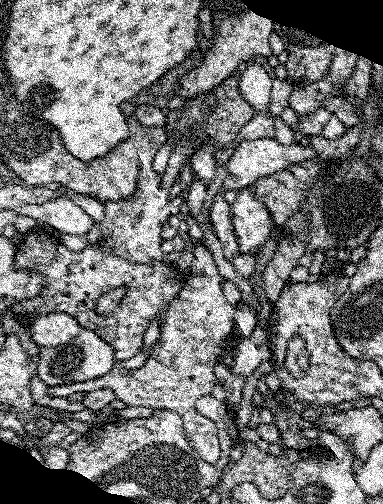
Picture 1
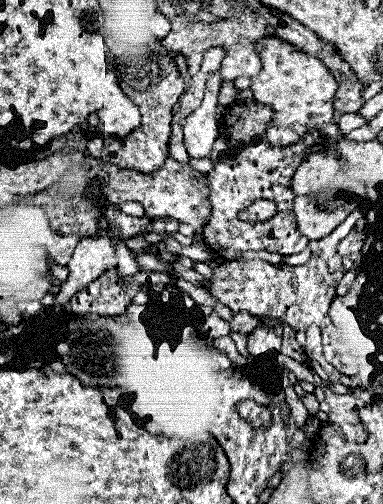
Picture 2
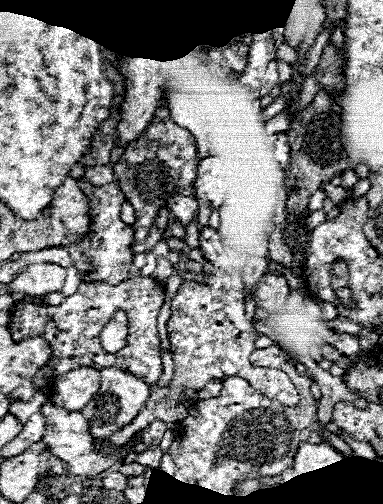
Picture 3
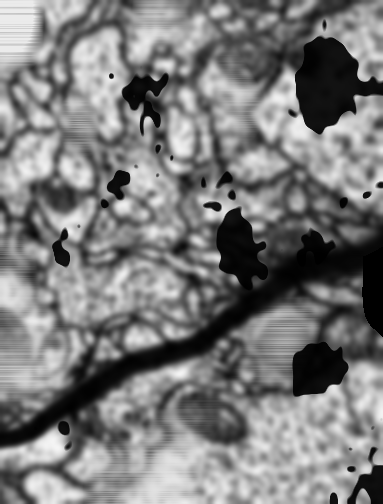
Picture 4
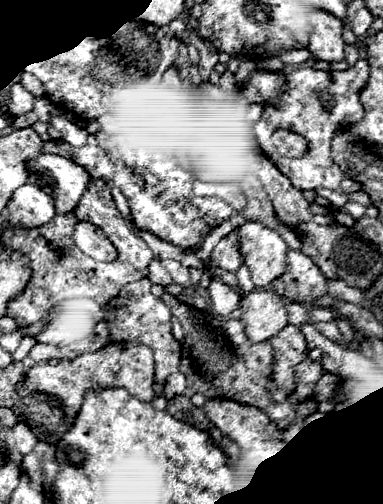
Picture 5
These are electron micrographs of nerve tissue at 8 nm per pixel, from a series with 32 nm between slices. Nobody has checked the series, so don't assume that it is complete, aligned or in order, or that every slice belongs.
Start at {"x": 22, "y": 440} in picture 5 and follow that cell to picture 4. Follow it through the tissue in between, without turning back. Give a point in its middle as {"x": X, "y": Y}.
{"x": 265, "y": 23}

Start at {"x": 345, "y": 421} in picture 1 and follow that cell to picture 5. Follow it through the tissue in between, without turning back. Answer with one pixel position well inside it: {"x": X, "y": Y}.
{"x": 328, "y": 45}

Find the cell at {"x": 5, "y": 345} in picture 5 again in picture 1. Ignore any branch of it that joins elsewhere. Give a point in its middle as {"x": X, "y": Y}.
{"x": 26, "y": 224}

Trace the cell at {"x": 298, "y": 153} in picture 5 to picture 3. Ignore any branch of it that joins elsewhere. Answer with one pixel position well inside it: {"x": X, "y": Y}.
{"x": 340, "y": 278}

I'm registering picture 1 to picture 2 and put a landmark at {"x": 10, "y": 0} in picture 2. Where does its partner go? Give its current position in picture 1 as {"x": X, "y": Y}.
{"x": 67, "y": 10}

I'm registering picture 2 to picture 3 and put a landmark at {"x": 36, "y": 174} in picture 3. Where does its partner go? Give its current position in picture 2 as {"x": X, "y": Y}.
{"x": 94, "y": 83}

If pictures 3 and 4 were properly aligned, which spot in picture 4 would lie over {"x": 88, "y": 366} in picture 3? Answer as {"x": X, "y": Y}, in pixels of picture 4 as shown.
{"x": 98, "y": 181}

